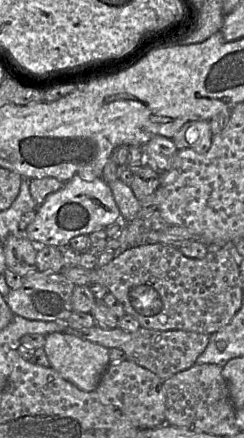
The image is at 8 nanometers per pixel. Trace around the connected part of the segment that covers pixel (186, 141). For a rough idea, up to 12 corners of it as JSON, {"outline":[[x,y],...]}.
{"outline":[[208,120],[185,123],[172,137],[178,150],[204,154],[211,146]]}

